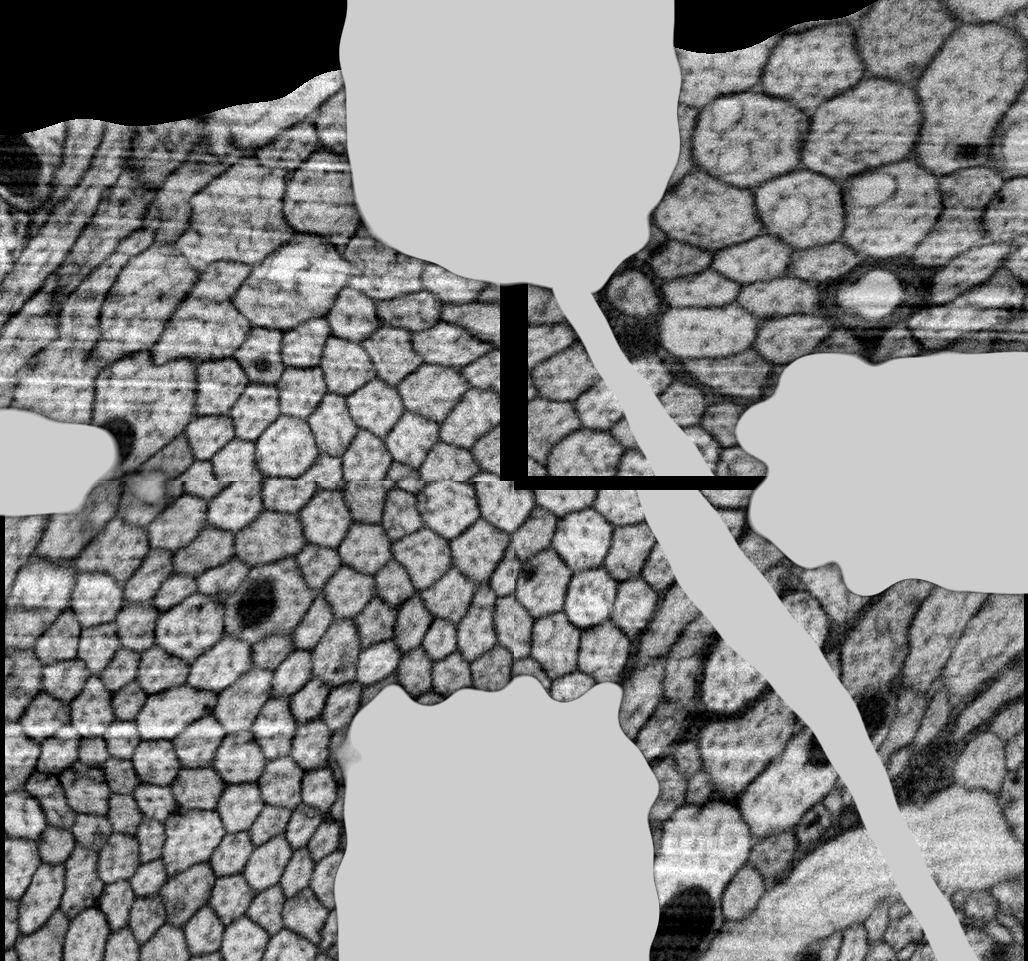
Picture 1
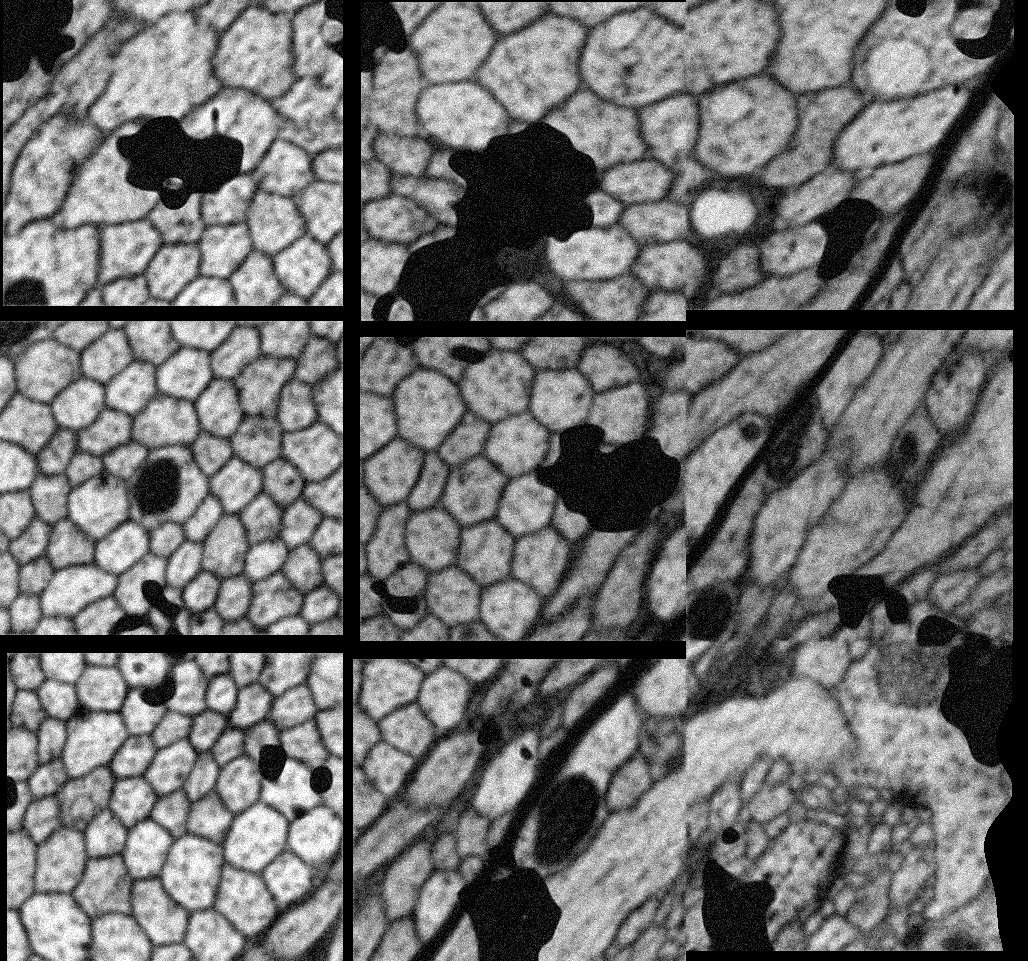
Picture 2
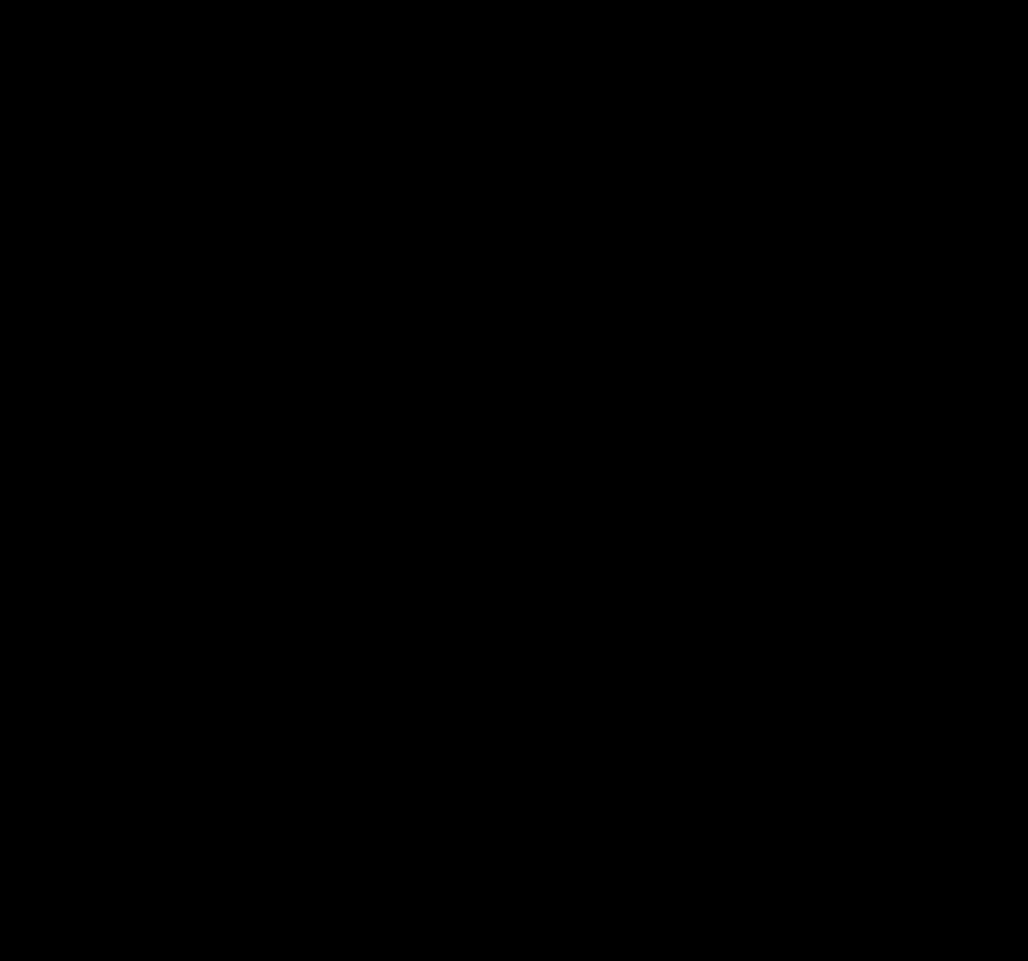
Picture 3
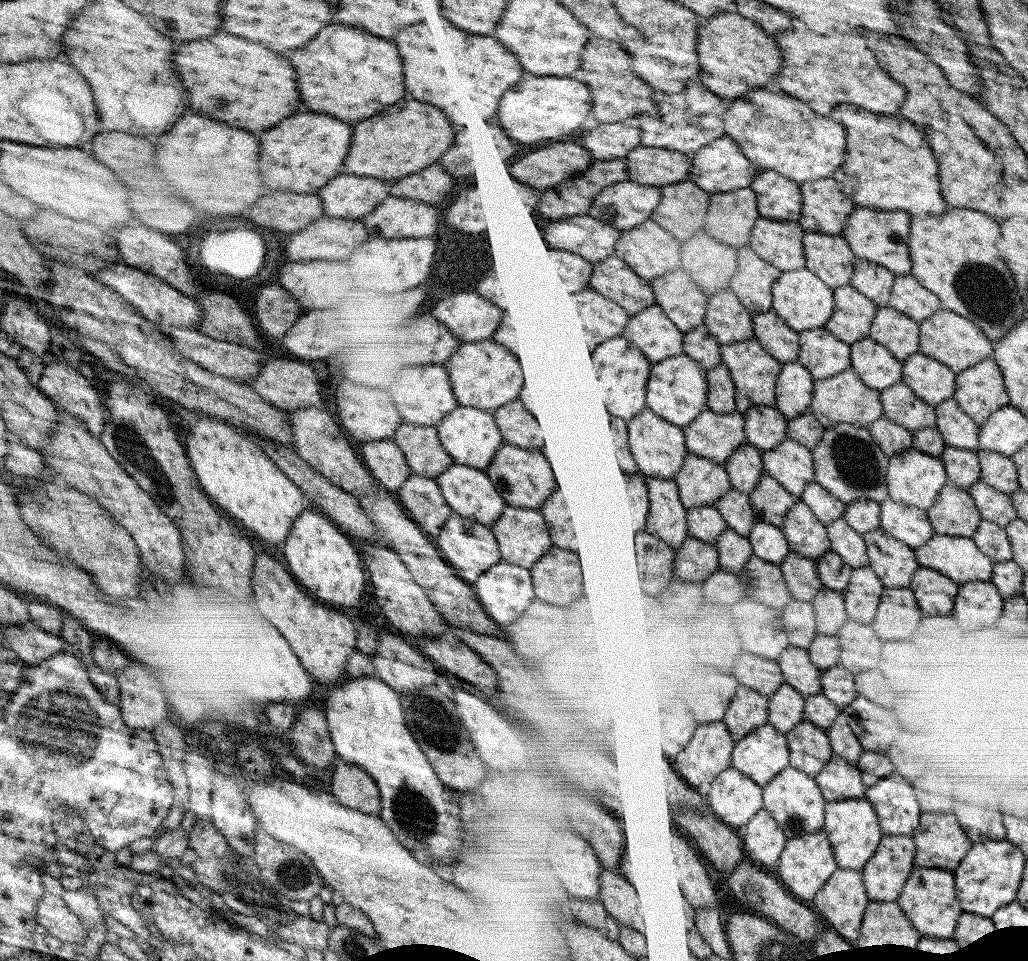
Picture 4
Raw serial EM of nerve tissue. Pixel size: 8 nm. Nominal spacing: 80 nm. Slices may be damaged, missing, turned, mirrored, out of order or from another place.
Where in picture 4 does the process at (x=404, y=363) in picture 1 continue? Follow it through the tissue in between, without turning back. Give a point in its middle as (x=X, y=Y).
(x=683, y=207)

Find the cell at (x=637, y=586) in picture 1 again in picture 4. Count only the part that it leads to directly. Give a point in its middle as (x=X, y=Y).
(x=420, y=498)

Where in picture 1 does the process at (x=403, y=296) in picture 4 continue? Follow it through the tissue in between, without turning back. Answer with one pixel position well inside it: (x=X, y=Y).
(x=740, y=375)

